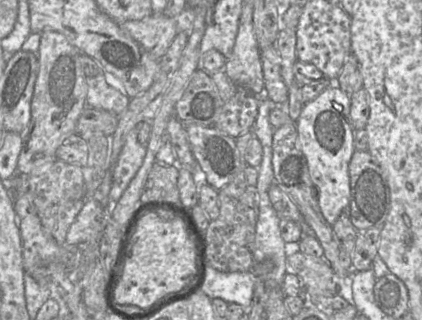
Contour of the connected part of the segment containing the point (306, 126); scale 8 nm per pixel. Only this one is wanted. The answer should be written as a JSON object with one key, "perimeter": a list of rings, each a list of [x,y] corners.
{"perimeter":[[[331,85],[314,100],[305,103],[295,121],[299,149],[306,159],[319,209],[331,226],[347,211],[350,201],[349,162],[355,151],[355,130],[349,112],[350,96],[338,86]]]}

